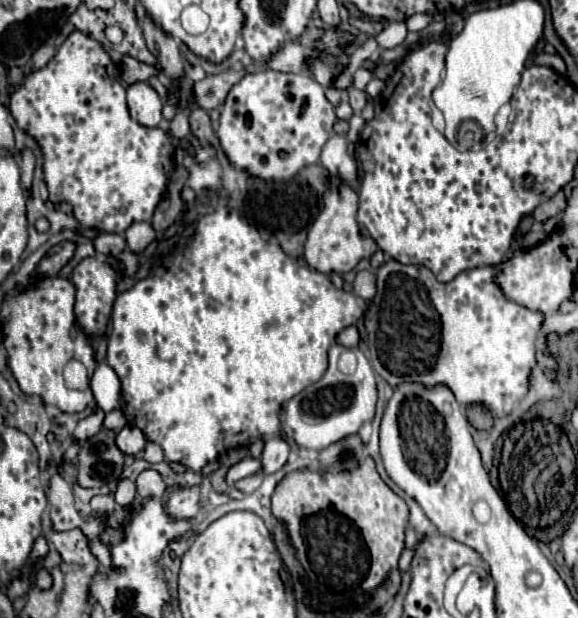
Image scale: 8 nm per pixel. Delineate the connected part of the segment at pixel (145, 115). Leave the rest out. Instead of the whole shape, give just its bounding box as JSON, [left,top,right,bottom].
[127,83,164,127]

